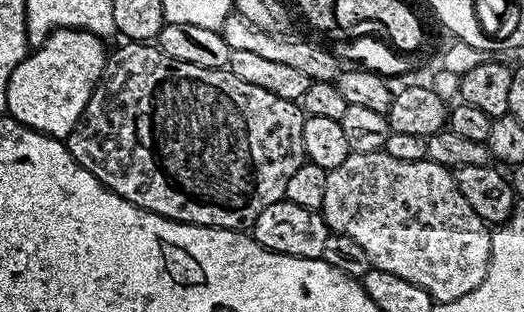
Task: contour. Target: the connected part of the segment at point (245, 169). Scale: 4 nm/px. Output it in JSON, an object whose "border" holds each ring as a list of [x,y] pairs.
{"border":[[[127,41],[122,45],[124,47],[119,47],[116,51],[112,50],[110,52],[107,68],[104,69],[103,75],[95,87],[95,92],[89,97],[89,105],[85,105],[85,113],[80,117],[79,123],[73,129],[73,133],[67,136],[65,140],[69,153],[81,166],[89,169],[89,173],[93,173],[93,177],[97,177],[97,181],[101,181],[103,187],[108,187],[113,193],[117,193],[117,197],[121,197],[125,201],[129,201],[149,213],[160,215],[166,219],[172,219],[175,223],[188,223],[189,225],[197,225],[198,227],[220,227],[221,229],[229,229],[230,231],[243,231],[250,228],[251,224],[257,221],[257,213],[261,213],[261,209],[265,209],[269,205],[276,203],[278,199],[284,198],[285,185],[289,185],[289,177],[293,177],[293,173],[297,173],[297,169],[305,162],[305,156],[303,154],[303,121],[305,116],[302,106],[294,99],[277,97],[277,93],[269,93],[269,89],[261,89],[257,85],[249,85],[249,81],[241,81],[241,77],[234,75],[230,69],[202,67],[201,65],[186,63],[185,61],[177,61],[165,54],[158,46],[152,45],[147,41]]]}

